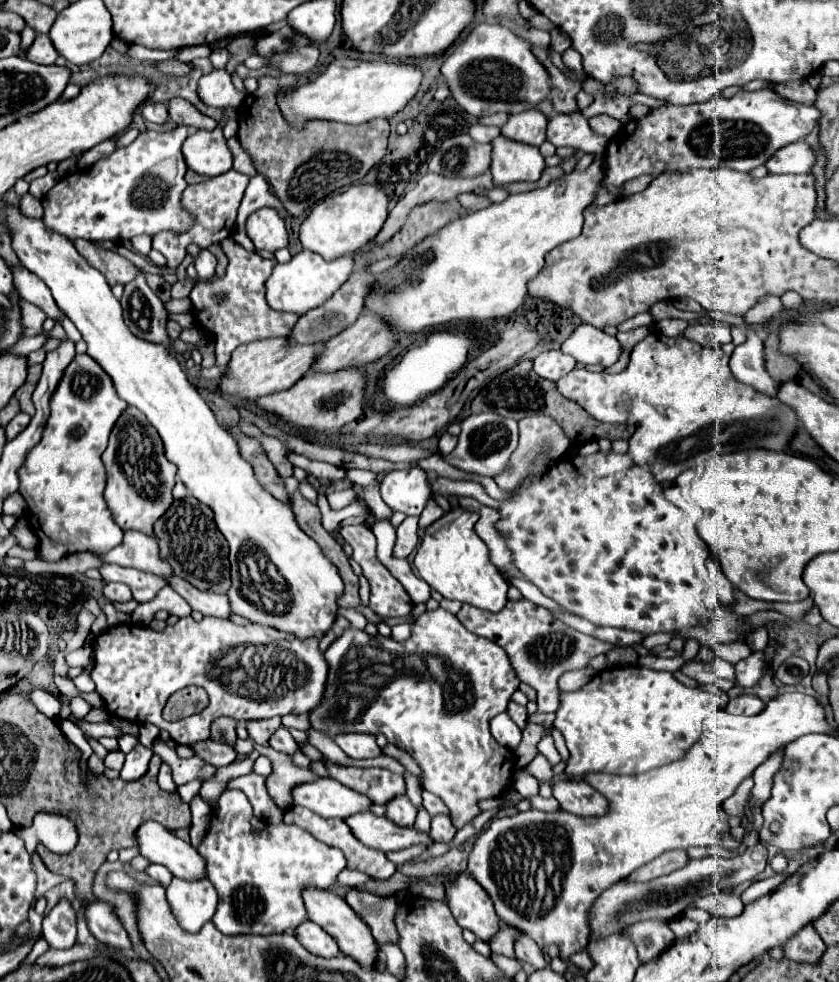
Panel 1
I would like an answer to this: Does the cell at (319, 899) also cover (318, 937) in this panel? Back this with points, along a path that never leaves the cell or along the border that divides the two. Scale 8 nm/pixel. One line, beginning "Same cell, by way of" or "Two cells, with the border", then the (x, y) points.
Two cells, with the border (308, 919), (319, 924), (325, 932), (333, 936), (342, 953)

